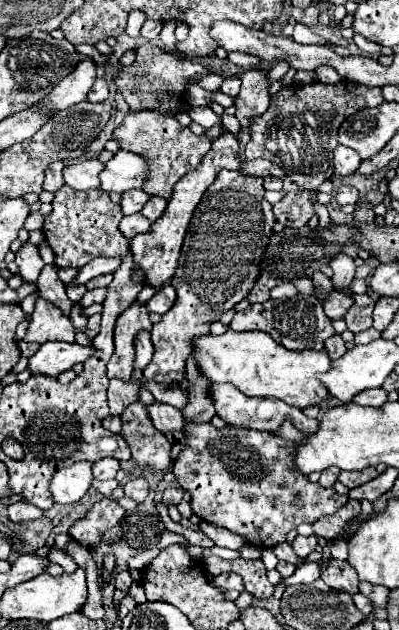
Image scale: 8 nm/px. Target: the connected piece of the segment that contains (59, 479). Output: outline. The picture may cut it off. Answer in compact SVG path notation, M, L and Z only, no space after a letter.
M80 461L76 465L58 469L52 477L50 493L56 503L78 503L92 485L92 463Z

